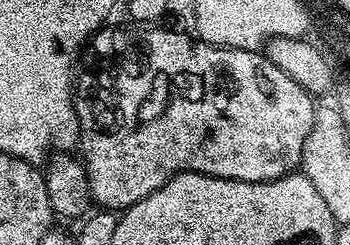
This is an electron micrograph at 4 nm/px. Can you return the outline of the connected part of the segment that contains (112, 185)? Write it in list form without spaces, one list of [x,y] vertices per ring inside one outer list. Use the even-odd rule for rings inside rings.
[[[173,29],[147,35],[147,43],[151,45],[153,63],[167,69],[169,75],[143,75],[145,79],[159,79],[155,85],[135,85],[133,75],[127,75],[127,83],[121,83],[119,77],[115,89],[105,91],[103,97],[87,97],[87,101],[79,103],[74,110],[79,135],[77,149],[87,170],[88,189],[96,206],[107,211],[128,209],[160,189],[178,173],[204,173],[234,181],[272,181],[300,168],[305,139],[309,135],[309,127],[313,125],[317,107],[311,103],[312,96],[296,81],[289,79],[285,71],[281,71],[269,59],[261,59],[252,48],[227,49],[223,45],[209,45],[200,40],[196,45],[191,45],[191,42],[183,40],[179,31]],[[189,81],[195,83],[193,89],[185,89]],[[169,87],[173,89],[175,107],[171,109],[171,117],[163,121],[161,95],[167,97]]]

